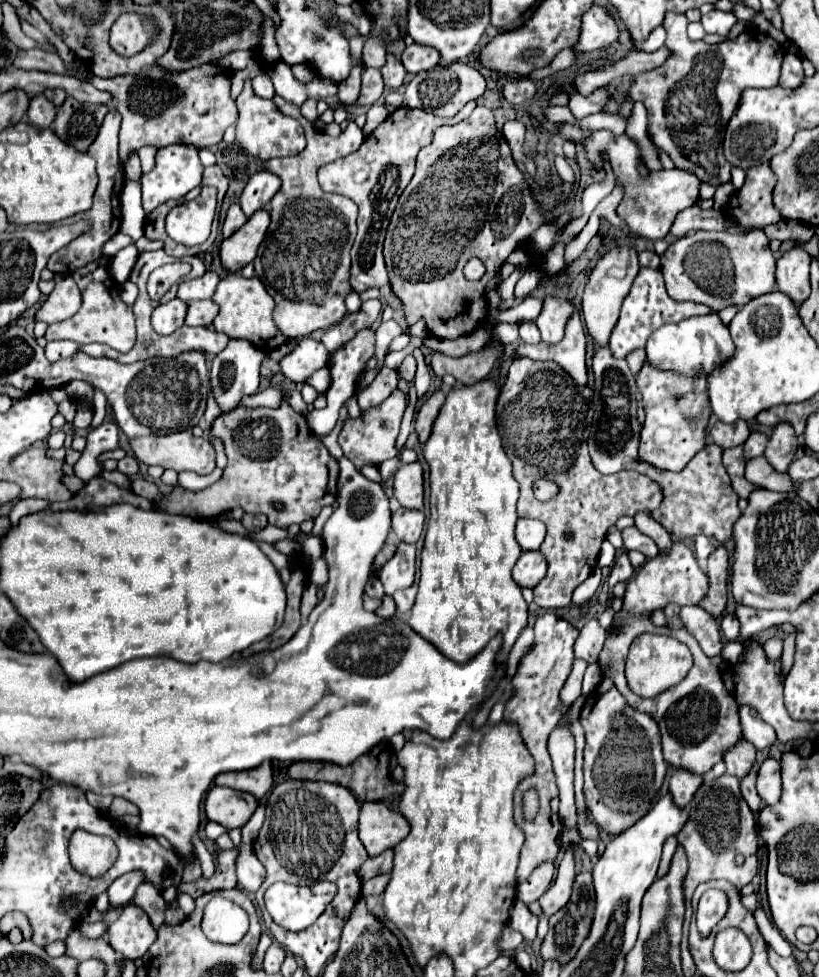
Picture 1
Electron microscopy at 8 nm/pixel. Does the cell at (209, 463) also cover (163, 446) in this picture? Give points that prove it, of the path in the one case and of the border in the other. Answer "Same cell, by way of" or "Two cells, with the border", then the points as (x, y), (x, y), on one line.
Same cell, by way of (186, 455)

